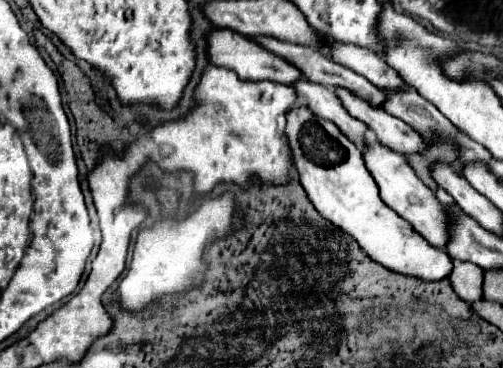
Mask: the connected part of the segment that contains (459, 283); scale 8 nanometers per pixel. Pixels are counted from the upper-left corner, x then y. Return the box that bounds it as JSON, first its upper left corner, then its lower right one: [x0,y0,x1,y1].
[449,262,483,302]

